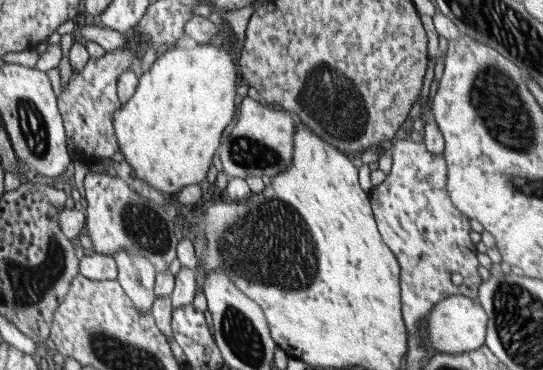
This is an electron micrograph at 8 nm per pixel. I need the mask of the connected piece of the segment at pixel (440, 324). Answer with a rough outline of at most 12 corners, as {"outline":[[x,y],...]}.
{"outline":[[453,295],[427,316],[427,344],[461,354],[485,343],[485,309]]}

